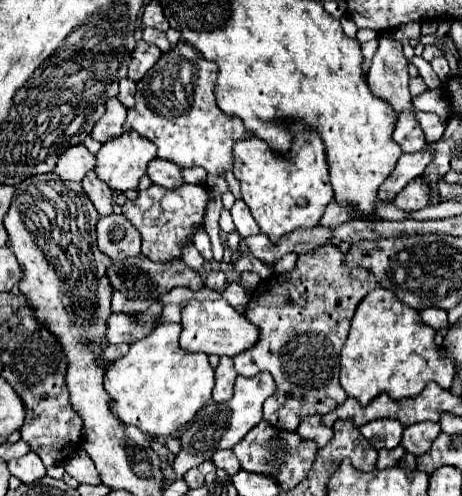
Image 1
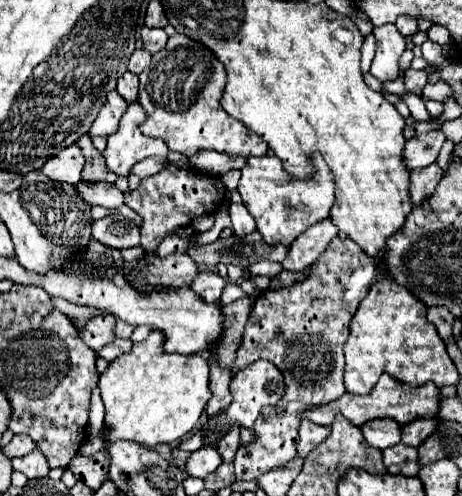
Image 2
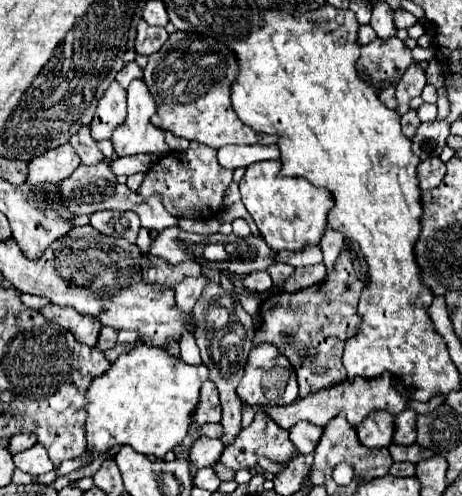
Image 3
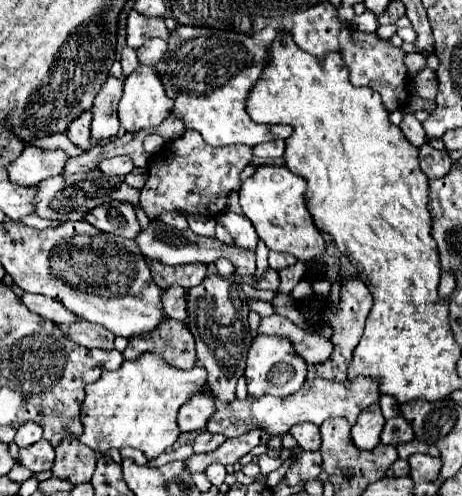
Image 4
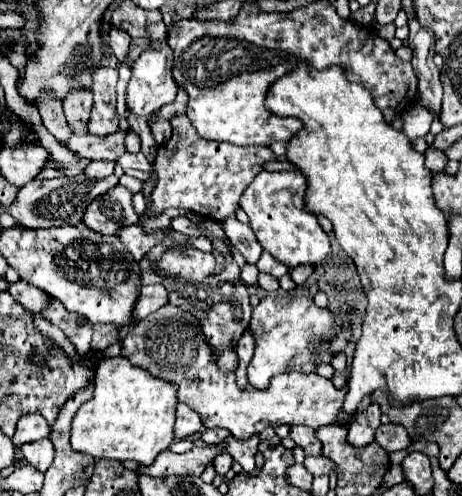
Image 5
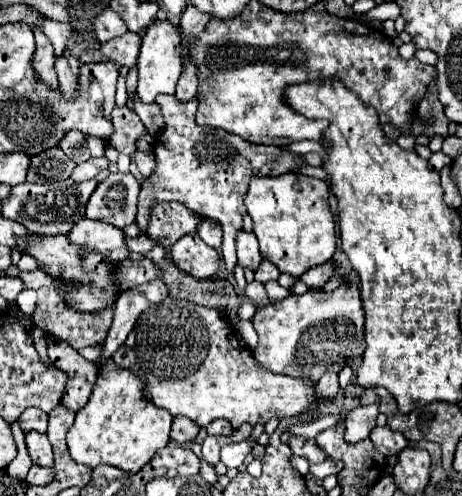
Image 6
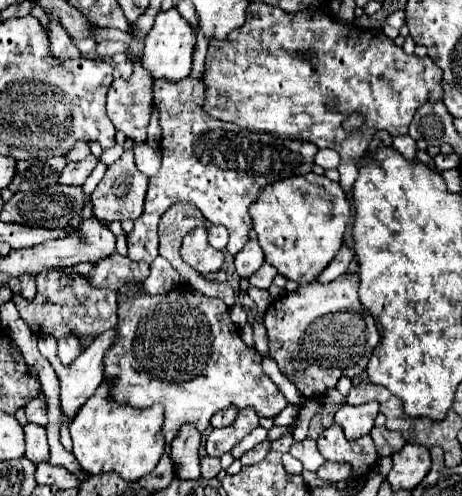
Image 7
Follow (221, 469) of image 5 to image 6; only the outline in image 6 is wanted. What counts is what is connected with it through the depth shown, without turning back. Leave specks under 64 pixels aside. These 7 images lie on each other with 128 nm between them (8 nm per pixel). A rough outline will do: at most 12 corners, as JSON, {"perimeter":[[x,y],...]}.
{"perimeter":[[234,442],[222,448],[226,468],[238,468],[256,442]]}

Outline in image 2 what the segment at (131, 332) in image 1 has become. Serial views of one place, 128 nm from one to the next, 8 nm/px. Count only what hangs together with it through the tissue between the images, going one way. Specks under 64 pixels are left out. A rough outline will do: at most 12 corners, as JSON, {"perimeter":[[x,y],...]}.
{"perimeter":[[116,316],[92,318],[80,332],[94,352],[116,338]]}

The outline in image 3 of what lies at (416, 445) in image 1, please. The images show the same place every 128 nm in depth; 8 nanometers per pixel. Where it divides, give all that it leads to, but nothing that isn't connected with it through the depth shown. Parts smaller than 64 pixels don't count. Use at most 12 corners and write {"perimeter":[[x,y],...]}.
{"perimeter":[[414,410],[396,416],[394,444],[416,442]]}

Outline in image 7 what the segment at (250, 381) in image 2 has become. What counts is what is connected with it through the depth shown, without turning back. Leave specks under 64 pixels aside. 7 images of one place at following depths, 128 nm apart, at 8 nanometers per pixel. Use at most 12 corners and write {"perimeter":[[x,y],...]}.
{"perimeter":[[358,274],[264,316],[268,356],[306,398],[364,372],[380,342]]}

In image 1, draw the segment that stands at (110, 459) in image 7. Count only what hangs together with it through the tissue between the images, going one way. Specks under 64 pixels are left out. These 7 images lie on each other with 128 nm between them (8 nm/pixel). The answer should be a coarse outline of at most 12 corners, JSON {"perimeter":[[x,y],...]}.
{"perimeter":[[160,324],[108,366],[112,412],[170,436],[210,402],[208,356]]}

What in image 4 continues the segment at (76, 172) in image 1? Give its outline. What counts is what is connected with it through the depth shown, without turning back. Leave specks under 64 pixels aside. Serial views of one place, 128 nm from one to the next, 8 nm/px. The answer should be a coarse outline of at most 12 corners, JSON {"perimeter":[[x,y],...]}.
{"perimeter":[[26,146],[12,166],[10,180],[36,186],[64,170],[64,150]]}

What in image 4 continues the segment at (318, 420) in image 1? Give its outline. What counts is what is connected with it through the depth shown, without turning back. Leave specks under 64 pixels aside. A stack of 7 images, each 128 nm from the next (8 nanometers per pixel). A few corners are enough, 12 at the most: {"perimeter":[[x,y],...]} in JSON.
{"perimeter":[[312,422],[296,424],[290,434],[302,450],[320,448],[320,428]]}

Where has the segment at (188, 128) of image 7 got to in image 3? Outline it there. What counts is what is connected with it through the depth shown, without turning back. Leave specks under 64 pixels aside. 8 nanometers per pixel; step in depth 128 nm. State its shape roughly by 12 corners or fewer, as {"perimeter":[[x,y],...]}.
{"perimeter":[[192,144],[152,166],[140,196],[176,218],[220,216],[232,170]]}

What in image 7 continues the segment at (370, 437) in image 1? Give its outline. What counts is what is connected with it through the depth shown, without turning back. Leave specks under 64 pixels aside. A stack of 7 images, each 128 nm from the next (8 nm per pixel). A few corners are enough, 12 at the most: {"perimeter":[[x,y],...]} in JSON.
{"perimeter":[[344,404],[336,424],[348,440],[370,434],[380,406]]}

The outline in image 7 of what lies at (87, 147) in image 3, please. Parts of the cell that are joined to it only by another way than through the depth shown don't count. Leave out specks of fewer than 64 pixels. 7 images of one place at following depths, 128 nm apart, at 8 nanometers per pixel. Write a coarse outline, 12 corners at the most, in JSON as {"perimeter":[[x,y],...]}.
{"perimeter":[[50,20],[50,52],[56,60],[78,58],[70,34]]}

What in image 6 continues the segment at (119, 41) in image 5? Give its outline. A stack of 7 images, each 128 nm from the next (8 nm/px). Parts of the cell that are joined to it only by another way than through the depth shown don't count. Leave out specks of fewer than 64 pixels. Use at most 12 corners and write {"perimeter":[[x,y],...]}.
{"perimeter":[[110,8],[94,18],[100,44],[128,32],[124,20]]}

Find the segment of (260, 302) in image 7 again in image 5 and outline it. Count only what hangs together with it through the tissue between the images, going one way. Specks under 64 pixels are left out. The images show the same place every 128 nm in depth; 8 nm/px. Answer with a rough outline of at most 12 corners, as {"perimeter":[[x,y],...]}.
{"perimeter":[[254,264],[242,266],[242,280],[248,286],[256,286],[258,268]]}

